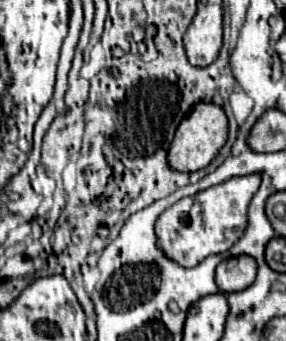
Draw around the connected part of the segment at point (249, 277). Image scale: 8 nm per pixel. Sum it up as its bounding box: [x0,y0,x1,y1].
[215,256,257,292]

